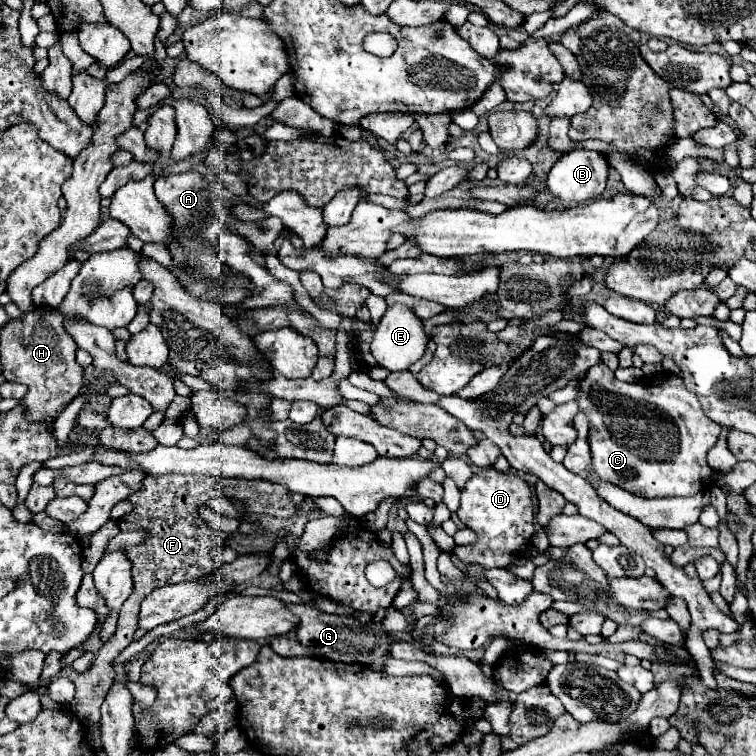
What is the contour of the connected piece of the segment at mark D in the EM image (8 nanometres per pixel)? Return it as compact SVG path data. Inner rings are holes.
M482 468L476 472L462 490L462 504L458 518L466 528L476 532L476 542L468 546L456 546L454 554L464 564L480 564L484 568L508 568L518 562L520 554L532 546L534 536L534 506L530 486L514 472L498 472L494 468Z

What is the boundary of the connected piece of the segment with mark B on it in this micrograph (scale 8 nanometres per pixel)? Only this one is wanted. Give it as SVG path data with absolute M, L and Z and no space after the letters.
M570 150L548 172L548 190L564 202L586 202L602 194L608 162L596 150Z

